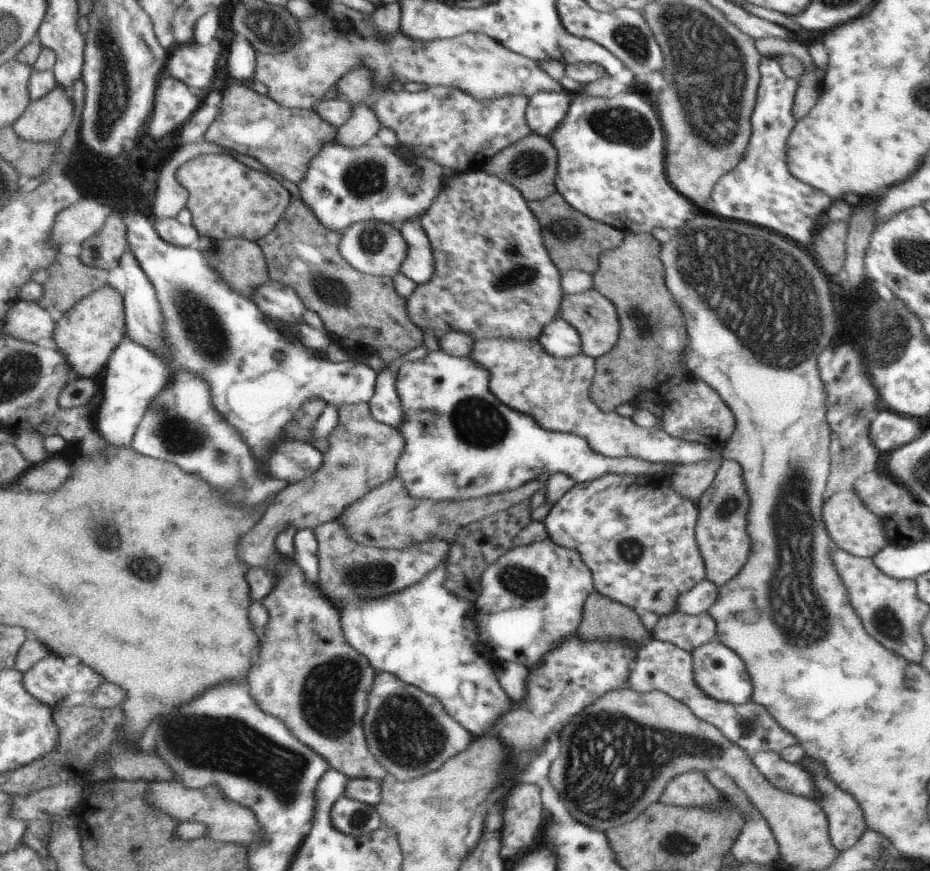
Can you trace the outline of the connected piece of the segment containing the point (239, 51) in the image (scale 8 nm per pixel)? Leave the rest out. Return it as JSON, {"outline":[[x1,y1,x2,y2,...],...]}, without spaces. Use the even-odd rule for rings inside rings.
{"outline":[[241,38,240,42,232,44,228,60,230,74,244,83,255,82,258,65,260,62,259,52,248,38]]}

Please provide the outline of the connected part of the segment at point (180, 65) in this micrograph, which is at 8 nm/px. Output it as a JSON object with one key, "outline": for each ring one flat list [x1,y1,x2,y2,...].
{"outline":[[218,39,210,42,210,44,200,44,196,40,185,45,178,44,174,52,170,52,170,62,168,62,170,72,167,70,167,73,189,84,193,91,202,90,202,96,204,96,209,93,208,88,212,86,212,82,218,76,220,58,222,58,222,44]]}

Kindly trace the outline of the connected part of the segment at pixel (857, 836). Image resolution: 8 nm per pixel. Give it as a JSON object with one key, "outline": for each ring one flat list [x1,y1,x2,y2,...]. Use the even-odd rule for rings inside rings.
{"outline":[[806,755,798,763,802,765,811,776,813,788,816,795,819,795,819,801,817,802,822,810,827,814,829,819,829,833,833,841,833,845,842,852,848,849,852,849,858,841,864,836,864,832,867,826,865,819,865,813,861,809,861,805,857,802,851,794,848,794,845,790,842,790,830,777,825,775,825,768,822,763,819,763,814,757]]}

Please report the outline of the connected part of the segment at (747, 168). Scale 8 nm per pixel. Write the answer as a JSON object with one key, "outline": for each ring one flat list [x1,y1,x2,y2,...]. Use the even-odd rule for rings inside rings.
{"outline":[[773,55,762,58,760,61,761,80,758,84,758,94,756,95,757,103,751,116,751,137,745,150,743,159,738,166,725,174,716,184,713,192,713,201,711,202,712,210,725,219,734,219,742,222,749,222,751,225,758,225,762,228,768,228,778,234,786,234,786,238,794,238,794,242,802,242,802,246,812,244,814,238,814,226,816,218,824,214,830,208,830,196,823,190,816,190,814,186,805,183,792,173,788,162,788,142,790,136,796,129,798,123,792,113,794,104,794,94,796,92,799,78,788,76,784,67,781,66,780,60]]}

